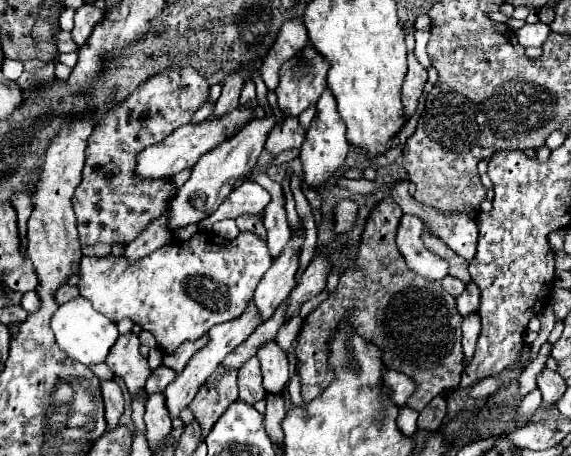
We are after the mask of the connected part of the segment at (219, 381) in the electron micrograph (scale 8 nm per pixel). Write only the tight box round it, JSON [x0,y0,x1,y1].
[189,364,237,436]

